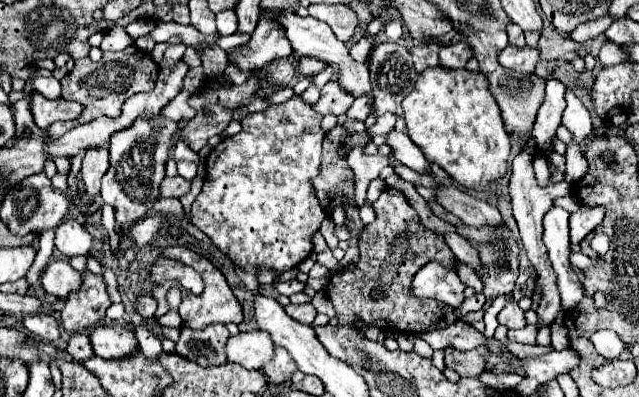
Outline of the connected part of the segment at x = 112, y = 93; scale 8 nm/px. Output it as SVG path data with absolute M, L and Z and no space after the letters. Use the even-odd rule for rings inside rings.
M134 44L120 50L120 52L106 52L100 62L92 62L90 58L76 60L74 70L62 78L62 94L68 100L80 102L86 110L82 112L80 118L72 120L72 122L56 122L54 126L50 126L48 128L50 136L52 138L62 136L70 128L76 128L80 124L88 124L88 122L92 122L104 114L106 116L118 116L120 104L124 102L126 96L130 96L134 92L154 90L154 84L158 80L158 72L160 72L160 66L156 62L152 64L152 58L148 54L144 54L142 50L138 50ZM152 72L154 72L154 78L152 78Z

